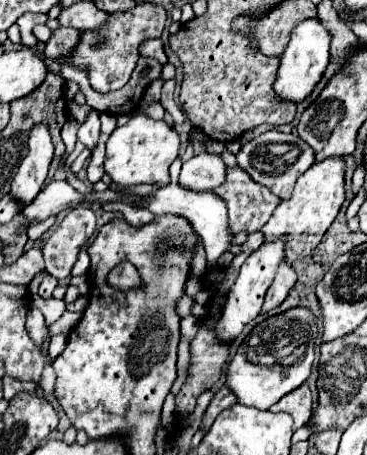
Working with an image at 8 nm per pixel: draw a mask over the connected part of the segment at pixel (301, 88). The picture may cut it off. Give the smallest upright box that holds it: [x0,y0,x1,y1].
[274,19,332,101]

